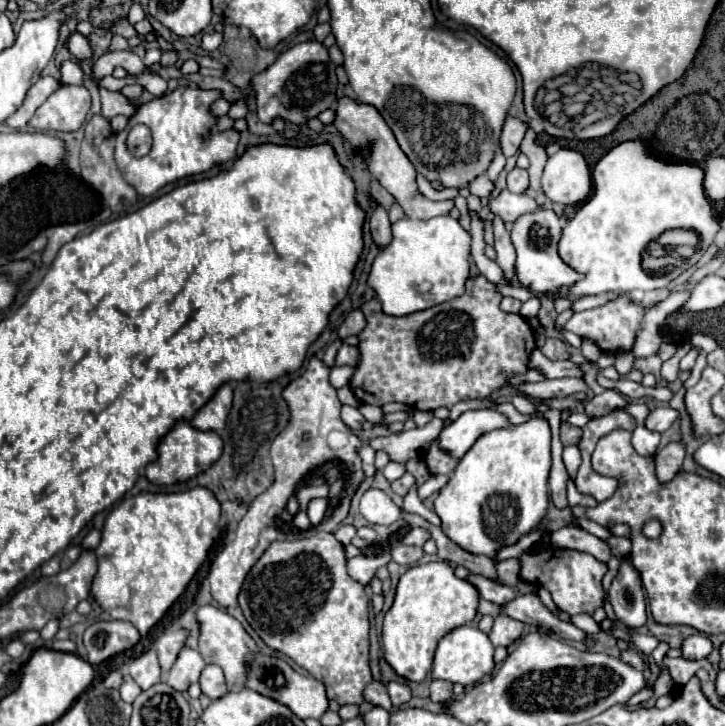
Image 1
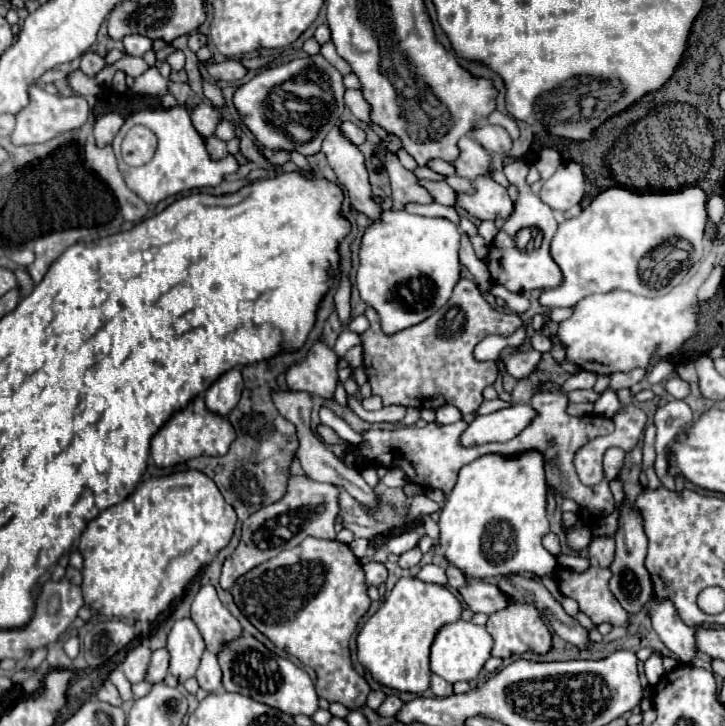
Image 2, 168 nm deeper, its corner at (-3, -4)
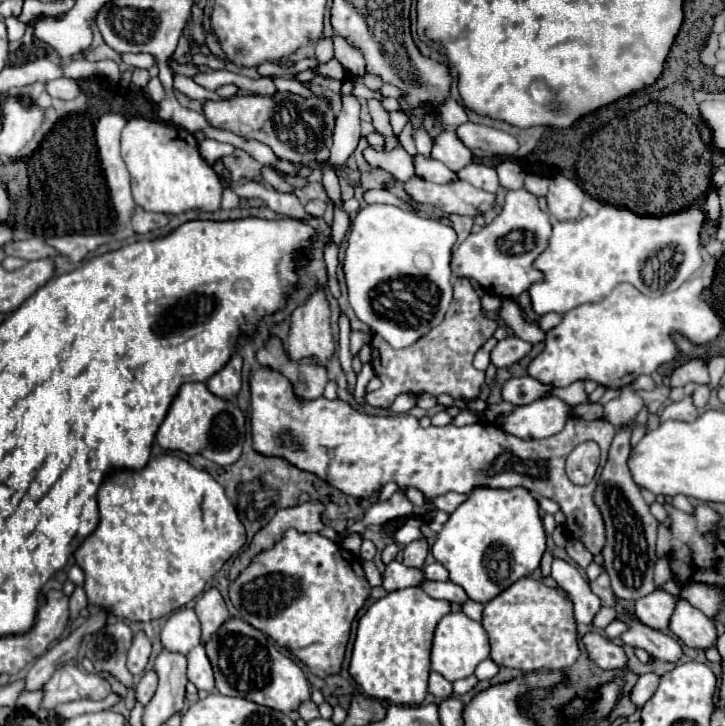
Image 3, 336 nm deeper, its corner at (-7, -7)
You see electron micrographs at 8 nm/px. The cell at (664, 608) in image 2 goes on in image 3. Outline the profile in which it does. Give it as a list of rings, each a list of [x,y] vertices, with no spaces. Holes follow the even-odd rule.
[[[651,592],[635,600],[635,616],[649,628],[667,628],[667,620],[675,610],[675,596],[665,592]]]

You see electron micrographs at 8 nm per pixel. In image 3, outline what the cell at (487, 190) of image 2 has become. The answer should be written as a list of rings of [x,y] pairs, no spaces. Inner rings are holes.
[[[419,176],[403,182],[403,190],[417,204],[431,204],[443,214],[461,214],[461,216],[479,216],[485,214],[493,202],[495,194],[479,190],[463,180],[453,180],[449,184],[433,184]]]

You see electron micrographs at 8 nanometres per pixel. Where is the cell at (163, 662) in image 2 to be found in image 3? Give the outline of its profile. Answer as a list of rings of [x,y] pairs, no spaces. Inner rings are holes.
[[[147,672],[141,680],[139,680],[139,684],[137,684],[137,688],[135,688],[135,702],[139,702],[139,704],[147,704],[149,700],[151,700],[151,696],[155,694],[155,672]]]

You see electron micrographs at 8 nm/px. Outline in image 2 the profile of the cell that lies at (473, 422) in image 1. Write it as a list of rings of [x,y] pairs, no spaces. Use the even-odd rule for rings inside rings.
[[[519,403],[489,415],[479,415],[469,427],[461,433],[461,447],[483,445],[489,441],[509,441],[515,433],[521,433],[535,417],[535,411],[529,403]]]

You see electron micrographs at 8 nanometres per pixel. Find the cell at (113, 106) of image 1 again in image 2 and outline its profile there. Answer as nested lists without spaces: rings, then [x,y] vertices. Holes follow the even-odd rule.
[[[105,113],[97,119],[95,129],[93,129],[93,137],[97,141],[97,145],[111,145],[113,137],[117,135],[117,131],[123,125],[123,117],[117,113]]]

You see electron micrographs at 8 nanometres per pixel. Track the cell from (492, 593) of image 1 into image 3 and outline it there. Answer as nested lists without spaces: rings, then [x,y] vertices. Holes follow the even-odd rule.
[[[439,562],[427,564],[427,566],[423,568],[423,572],[425,572],[425,578],[427,578],[427,580],[449,580],[449,578],[447,578],[447,570],[445,570]]]

